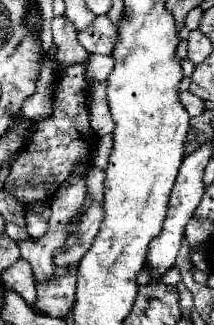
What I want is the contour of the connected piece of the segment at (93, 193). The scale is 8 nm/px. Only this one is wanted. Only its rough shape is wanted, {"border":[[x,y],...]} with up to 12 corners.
{"border":[[90,169],[86,191],[92,203],[104,199],[104,171]]}

